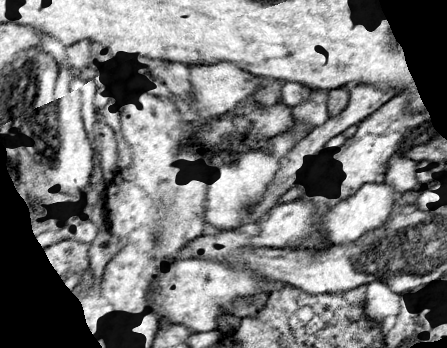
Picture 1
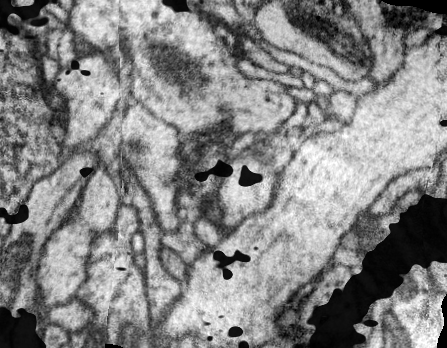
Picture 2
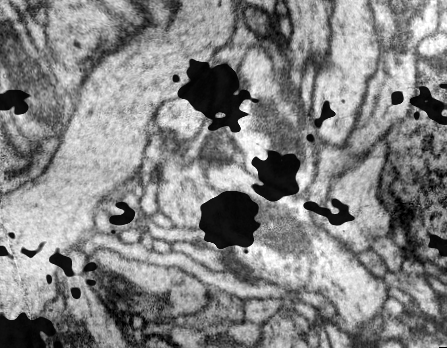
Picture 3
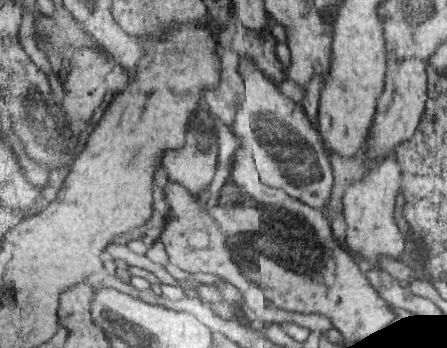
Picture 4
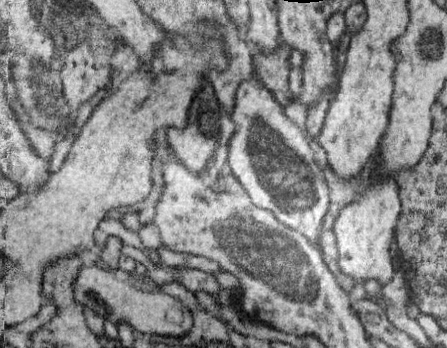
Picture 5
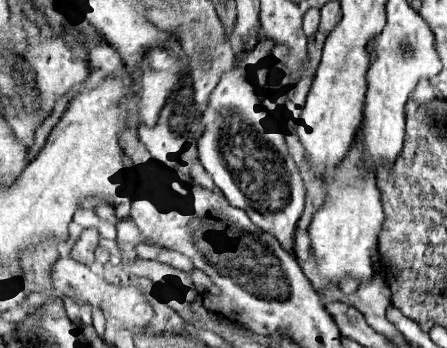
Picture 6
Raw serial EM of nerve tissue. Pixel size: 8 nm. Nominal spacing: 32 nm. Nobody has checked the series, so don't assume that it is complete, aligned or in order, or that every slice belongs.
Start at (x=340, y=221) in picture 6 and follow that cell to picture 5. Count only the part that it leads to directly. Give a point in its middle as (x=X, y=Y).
(x=364, y=231)

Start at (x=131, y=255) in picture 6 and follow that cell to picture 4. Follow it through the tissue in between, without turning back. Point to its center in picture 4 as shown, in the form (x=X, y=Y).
(x=157, y=255)

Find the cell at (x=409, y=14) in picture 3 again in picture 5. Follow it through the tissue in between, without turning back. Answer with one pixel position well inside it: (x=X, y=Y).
(x=430, y=53)

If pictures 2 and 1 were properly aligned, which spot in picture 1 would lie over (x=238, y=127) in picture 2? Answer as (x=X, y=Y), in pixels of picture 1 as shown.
(x=186, y=131)

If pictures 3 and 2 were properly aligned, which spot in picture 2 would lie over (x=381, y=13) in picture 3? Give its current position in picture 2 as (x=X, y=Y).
(x=23, y=285)

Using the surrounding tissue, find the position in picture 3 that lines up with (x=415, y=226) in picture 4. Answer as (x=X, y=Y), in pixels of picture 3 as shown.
(x=403, y=199)

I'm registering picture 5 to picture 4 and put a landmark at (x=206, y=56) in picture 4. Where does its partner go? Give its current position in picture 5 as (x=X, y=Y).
(x=219, y=46)

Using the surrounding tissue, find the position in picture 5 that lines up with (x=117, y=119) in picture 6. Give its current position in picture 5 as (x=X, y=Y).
(x=143, y=121)

